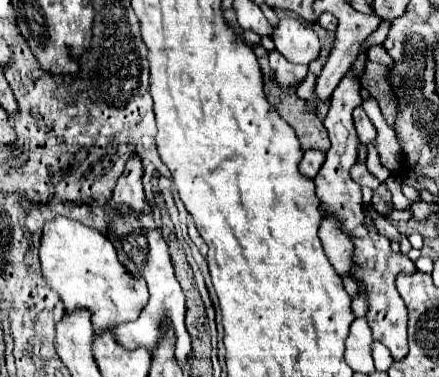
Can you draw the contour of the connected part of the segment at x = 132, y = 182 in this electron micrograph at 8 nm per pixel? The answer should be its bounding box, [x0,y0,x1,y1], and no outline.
[108,157,150,211]

